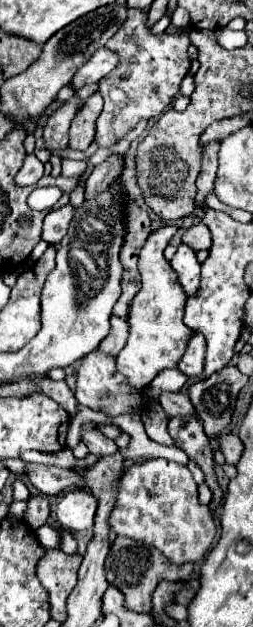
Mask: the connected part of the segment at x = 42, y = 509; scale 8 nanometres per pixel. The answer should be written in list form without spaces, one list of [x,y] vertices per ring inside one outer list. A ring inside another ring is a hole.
[[[31,496],[27,500],[27,514],[23,516],[27,520],[27,524],[37,530],[39,526],[45,524],[49,516],[49,500],[47,498],[41,498],[41,496]]]

